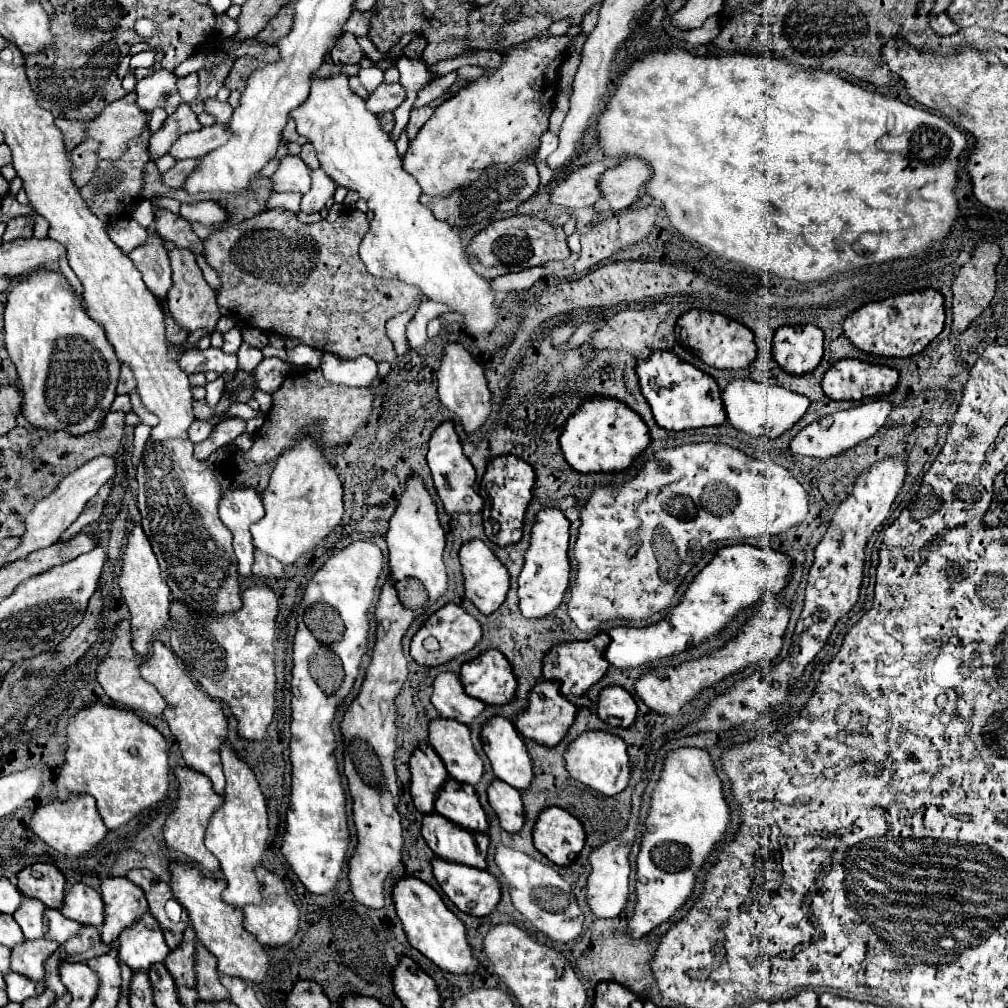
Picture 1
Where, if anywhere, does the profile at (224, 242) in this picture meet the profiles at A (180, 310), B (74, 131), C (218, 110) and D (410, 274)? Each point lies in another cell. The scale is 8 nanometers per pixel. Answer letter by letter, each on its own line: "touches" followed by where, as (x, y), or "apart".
A: touches (218, 303)
B: apart
C: apart
D: touches (379, 276)

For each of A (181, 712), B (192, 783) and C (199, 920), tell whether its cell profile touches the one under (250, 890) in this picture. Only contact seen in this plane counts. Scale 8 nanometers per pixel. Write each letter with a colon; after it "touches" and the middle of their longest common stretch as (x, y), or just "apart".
A: touches (222, 768)
B: touches (205, 834)
C: touches (223, 898)

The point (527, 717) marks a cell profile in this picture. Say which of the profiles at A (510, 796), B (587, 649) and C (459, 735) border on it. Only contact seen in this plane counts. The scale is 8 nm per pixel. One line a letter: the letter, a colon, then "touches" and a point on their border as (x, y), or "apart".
A: apart
B: touches (559, 687)
C: apart

